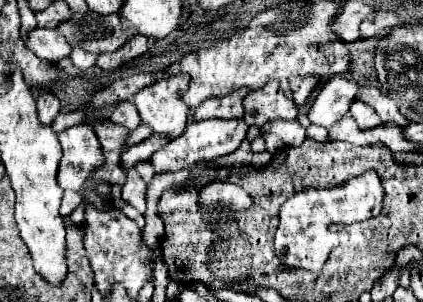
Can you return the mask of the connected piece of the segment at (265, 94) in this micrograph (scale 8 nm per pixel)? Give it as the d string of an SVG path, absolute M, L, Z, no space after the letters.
M266 82L266 86L252 90L252 94L242 100L242 106L248 126L264 126L268 120L294 120L298 116L294 100L284 96L278 82Z

